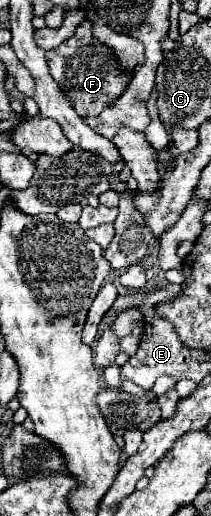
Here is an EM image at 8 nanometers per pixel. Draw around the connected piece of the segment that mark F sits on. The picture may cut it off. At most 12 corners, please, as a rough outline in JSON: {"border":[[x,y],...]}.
{"border":[[85,19],[47,51],[51,77],[81,117],[129,81]]}

